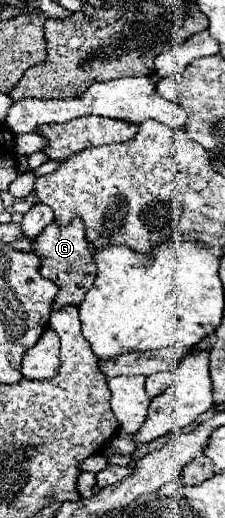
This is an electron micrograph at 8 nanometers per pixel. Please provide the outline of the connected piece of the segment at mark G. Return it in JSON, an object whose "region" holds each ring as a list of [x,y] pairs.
{"region":[[[79,217],[71,219],[67,225],[53,221],[37,237],[35,253],[39,257],[43,257],[43,265],[41,265],[43,277],[47,277],[59,285],[59,293],[51,307],[57,309],[63,305],[79,305],[83,301],[87,289],[91,289],[93,279],[95,279],[95,265],[91,259],[91,243],[85,239],[83,221]]]}

